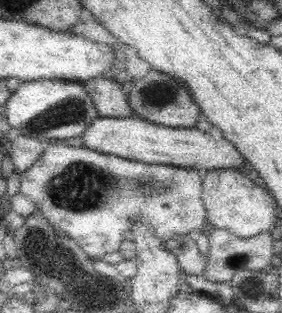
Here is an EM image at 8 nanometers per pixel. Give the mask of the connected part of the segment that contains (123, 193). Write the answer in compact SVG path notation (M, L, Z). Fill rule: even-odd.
M57 143L46 144L41 158L26 173L18 175L16 184L19 186L19 194L24 194L34 202L54 227L68 234L89 258L98 258L118 251L123 243L123 236L133 226L132 222L150 227L156 237L164 241L187 236L192 232L207 231L209 223L202 198L202 176L203 172L194 168L125 160L84 146Z

